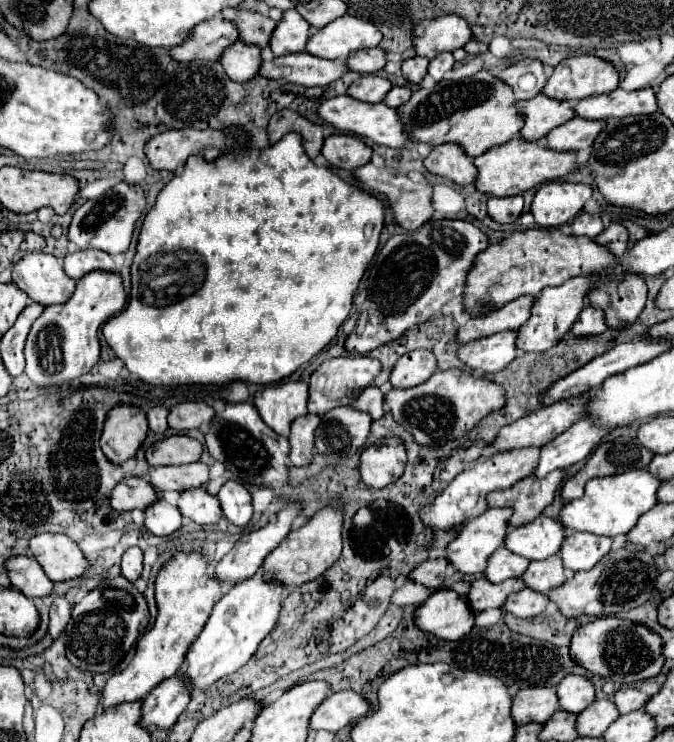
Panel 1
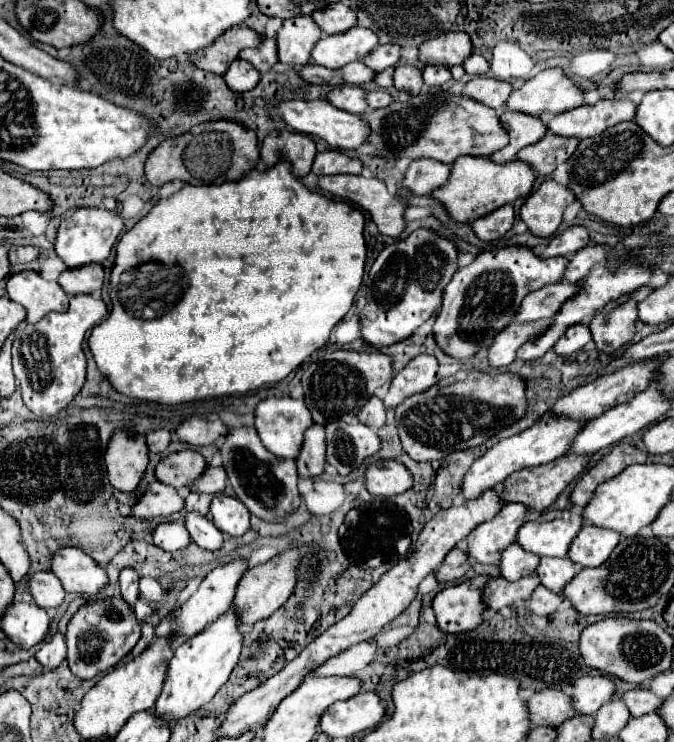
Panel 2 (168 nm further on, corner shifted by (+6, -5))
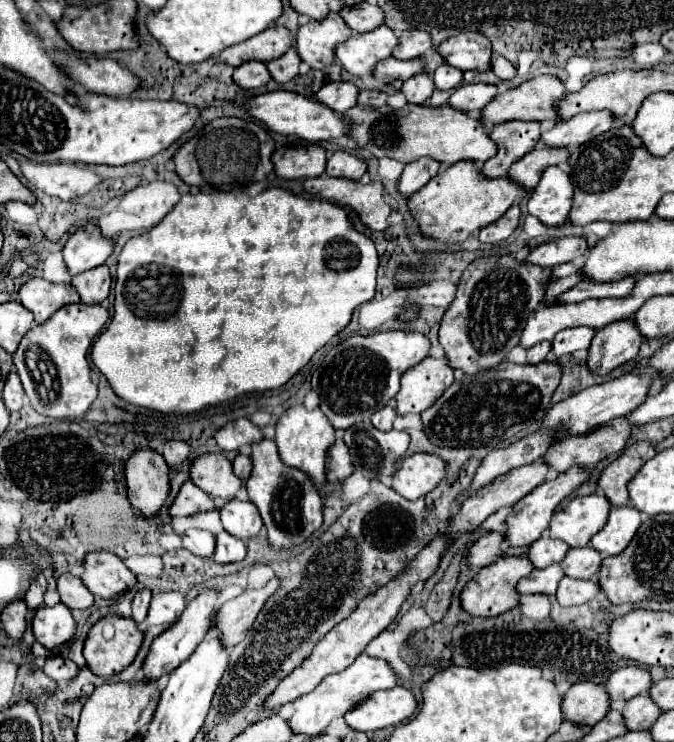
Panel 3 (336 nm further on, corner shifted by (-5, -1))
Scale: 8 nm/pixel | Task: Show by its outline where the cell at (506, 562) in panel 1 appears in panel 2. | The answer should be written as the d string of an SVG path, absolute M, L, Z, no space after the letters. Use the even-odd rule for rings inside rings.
M512 543L508 549L502 551L502 559L498 563L500 567L500 577L508 579L508 581L518 581L522 577L528 577L536 571L540 563L538 555L532 555L528 551L524 551L520 545Z

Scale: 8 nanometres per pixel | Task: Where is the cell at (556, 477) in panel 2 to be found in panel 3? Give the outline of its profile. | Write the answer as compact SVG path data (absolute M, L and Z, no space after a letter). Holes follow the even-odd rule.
M617 417L609 425L597 427L595 431L583 435L569 435L563 441L555 443L545 461L559 473L567 471L571 465L597 465L601 459L625 449L625 443L631 435L631 421L627 417Z

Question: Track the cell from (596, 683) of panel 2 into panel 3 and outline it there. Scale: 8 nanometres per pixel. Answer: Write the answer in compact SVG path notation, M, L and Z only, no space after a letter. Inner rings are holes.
M629 665L615 671L615 675L611 675L611 679L607 681L607 693L611 695L611 701L615 699L627 701L643 691L649 691L651 685L653 685L651 673L645 667Z

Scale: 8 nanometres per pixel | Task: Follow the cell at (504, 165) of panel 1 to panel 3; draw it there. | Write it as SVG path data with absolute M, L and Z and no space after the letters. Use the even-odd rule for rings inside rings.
M455 163L435 175L421 191L407 197L407 207L419 225L419 233L443 243L463 243L473 231L497 221L519 197L527 193L511 179L485 179L475 163Z

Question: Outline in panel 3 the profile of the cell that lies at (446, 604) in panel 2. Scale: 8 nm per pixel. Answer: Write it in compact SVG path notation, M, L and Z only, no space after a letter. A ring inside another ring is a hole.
M527 555L501 557L499 561L481 567L479 573L465 585L465 589L461 593L463 609L471 611L471 615L479 615L479 617L495 617L495 615L511 611L513 607L519 605L519 597L521 597L517 591L517 583L531 571L533 571L533 563L527 559Z

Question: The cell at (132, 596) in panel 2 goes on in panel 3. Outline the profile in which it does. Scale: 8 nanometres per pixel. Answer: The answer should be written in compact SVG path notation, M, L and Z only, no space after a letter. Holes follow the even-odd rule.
M139 591L133 597L133 621L139 625L149 611L149 601L151 601L151 591Z

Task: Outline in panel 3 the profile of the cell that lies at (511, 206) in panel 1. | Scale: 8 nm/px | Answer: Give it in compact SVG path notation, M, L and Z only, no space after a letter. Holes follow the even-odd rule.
M513 205L501 219L497 219L495 223L491 223L479 231L479 241L481 243L505 241L517 229L517 223L519 223L519 207Z

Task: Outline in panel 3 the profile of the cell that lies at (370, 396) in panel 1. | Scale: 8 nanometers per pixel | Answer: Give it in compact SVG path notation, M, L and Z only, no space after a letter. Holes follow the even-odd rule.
M383 407L381 411L377 411L377 413L371 417L371 423L373 423L373 427L379 429L379 431L391 431L391 429L393 429L393 419L395 419L395 409Z

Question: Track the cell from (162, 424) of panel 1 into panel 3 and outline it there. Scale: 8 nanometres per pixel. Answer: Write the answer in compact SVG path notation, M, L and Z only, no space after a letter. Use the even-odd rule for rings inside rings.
M169 441L163 445L163 459L173 469L179 469L183 465L183 461L187 461L189 455L191 455L191 449L183 441Z

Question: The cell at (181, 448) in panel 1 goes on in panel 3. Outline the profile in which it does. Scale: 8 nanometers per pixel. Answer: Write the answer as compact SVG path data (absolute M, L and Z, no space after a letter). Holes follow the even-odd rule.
M207 453L193 461L191 481L213 499L231 501L243 485L233 473L233 463L221 453Z

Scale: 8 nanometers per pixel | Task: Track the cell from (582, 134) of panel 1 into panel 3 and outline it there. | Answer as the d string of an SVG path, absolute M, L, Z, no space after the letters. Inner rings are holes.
M535 147L523 159L515 161L509 171L509 179L513 179L525 191L533 191L543 175L543 171L551 165L561 165L567 161L567 149L543 151L543 147Z

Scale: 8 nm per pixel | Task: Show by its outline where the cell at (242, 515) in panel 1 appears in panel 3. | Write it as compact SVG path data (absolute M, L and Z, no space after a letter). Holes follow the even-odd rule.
M233 499L221 507L221 523L229 535L243 541L253 539L263 527L261 515L253 507L253 503L239 499Z

